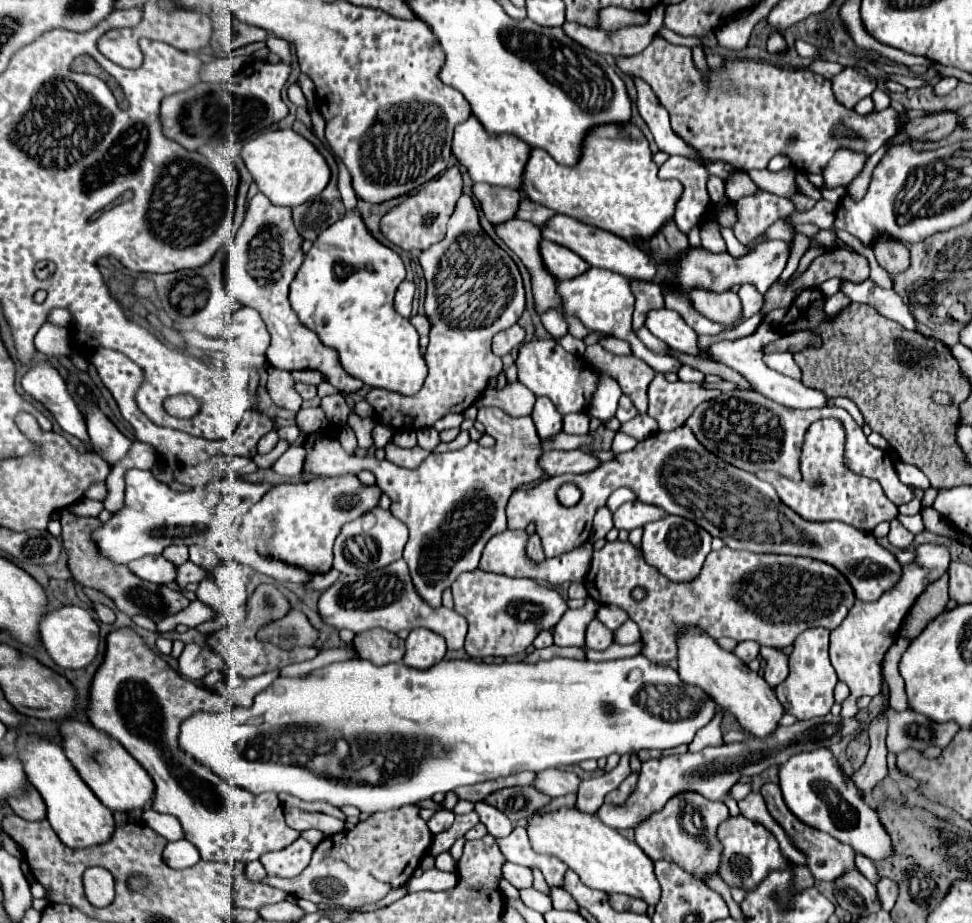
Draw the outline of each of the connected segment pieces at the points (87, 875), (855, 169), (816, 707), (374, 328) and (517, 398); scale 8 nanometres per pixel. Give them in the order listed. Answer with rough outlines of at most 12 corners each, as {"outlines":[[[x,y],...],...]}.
{"outlines":[[[90,867],[83,874],[85,895],[94,907],[114,901],[112,873]],[[840,147],[822,173],[824,187],[848,185],[866,153]],[[830,631],[794,641],[790,673],[774,689],[786,713],[830,713],[838,677],[828,659]],[[360,213],[290,285],[300,321],[366,385],[412,395],[426,363],[394,309],[406,269]],[[522,383],[486,389],[474,405],[496,405],[510,417],[532,413],[534,393]]]}

